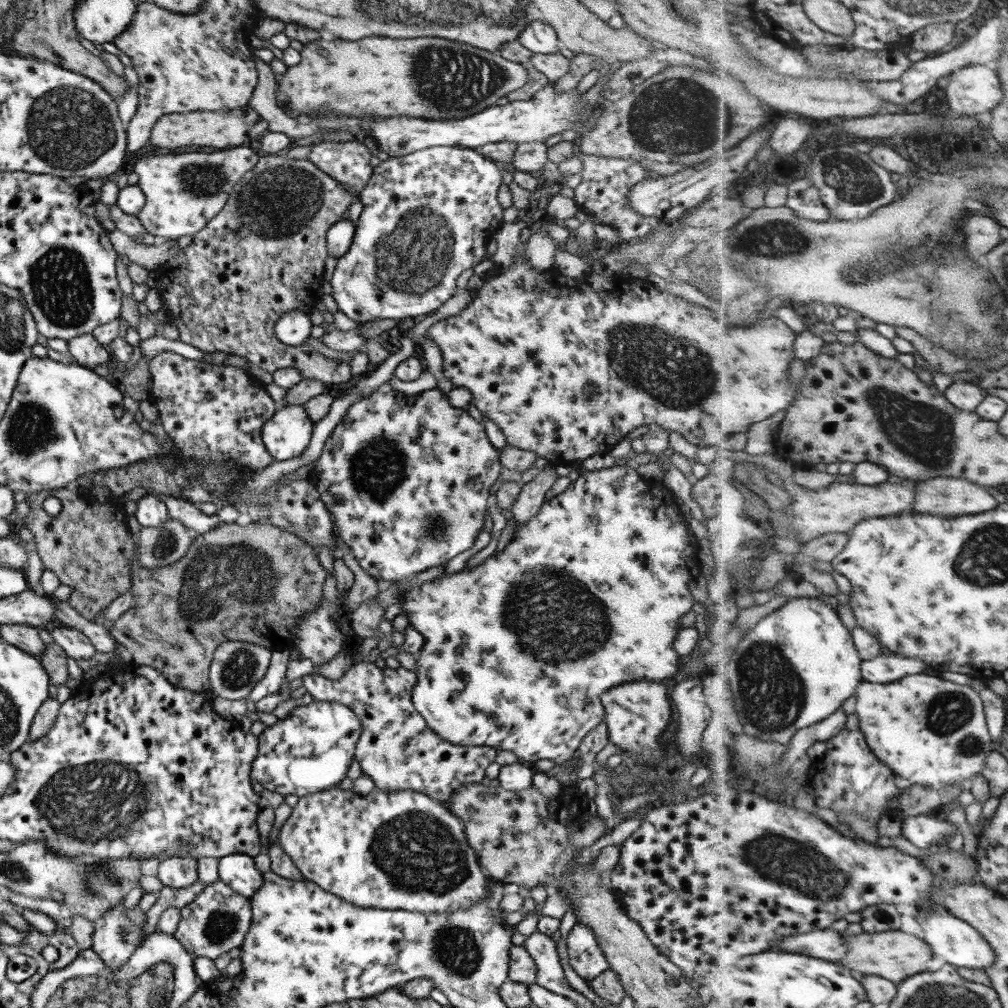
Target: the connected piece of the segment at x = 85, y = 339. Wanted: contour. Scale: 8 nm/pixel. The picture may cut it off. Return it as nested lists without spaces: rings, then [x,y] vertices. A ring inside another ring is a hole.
[[[93,333],[71,338],[68,350],[73,357],[73,362],[83,367],[91,368],[99,364],[107,364],[110,358],[106,348],[94,338]]]

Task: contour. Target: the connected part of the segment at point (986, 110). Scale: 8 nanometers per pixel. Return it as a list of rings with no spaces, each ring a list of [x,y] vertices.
[[[985,64],[968,65],[949,76],[948,98],[956,114],[990,115],[1004,100],[999,71]]]

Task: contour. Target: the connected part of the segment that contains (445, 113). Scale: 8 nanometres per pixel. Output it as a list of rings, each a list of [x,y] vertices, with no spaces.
[[[325,36],[304,45],[300,55],[301,61],[296,66],[288,67],[278,80],[278,93],[287,98],[283,111],[293,119],[299,119],[300,114],[306,112],[316,114],[320,108],[326,110],[328,104],[336,112],[356,118],[412,116],[426,120],[458,120],[497,105],[499,98],[507,96],[512,90],[522,88],[529,79],[528,65],[506,60],[499,50],[486,52],[462,42],[438,37],[367,37],[346,41],[338,37]]]

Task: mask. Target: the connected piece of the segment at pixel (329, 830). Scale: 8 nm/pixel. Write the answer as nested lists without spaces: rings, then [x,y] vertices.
[[[339,786],[322,792],[299,797],[296,806],[293,807],[290,816],[282,824],[279,830],[279,844],[290,856],[303,878],[315,882],[326,892],[335,894],[343,901],[350,902],[354,906],[362,908],[377,908],[386,910],[407,910],[415,913],[449,913],[458,909],[476,905],[489,893],[490,877],[479,865],[477,854],[471,848],[464,832],[463,822],[455,817],[442,802],[436,801],[427,794],[415,790],[382,790],[374,787],[366,795],[356,793],[352,789],[343,790]]]

